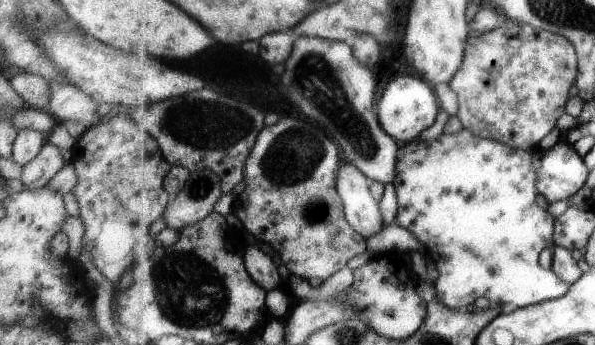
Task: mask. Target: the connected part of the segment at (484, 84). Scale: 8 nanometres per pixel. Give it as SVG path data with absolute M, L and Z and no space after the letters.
M508 17L501 27L470 36L465 61L450 87L458 95L458 115L466 129L534 152L567 113L579 68L578 47L568 37Z

